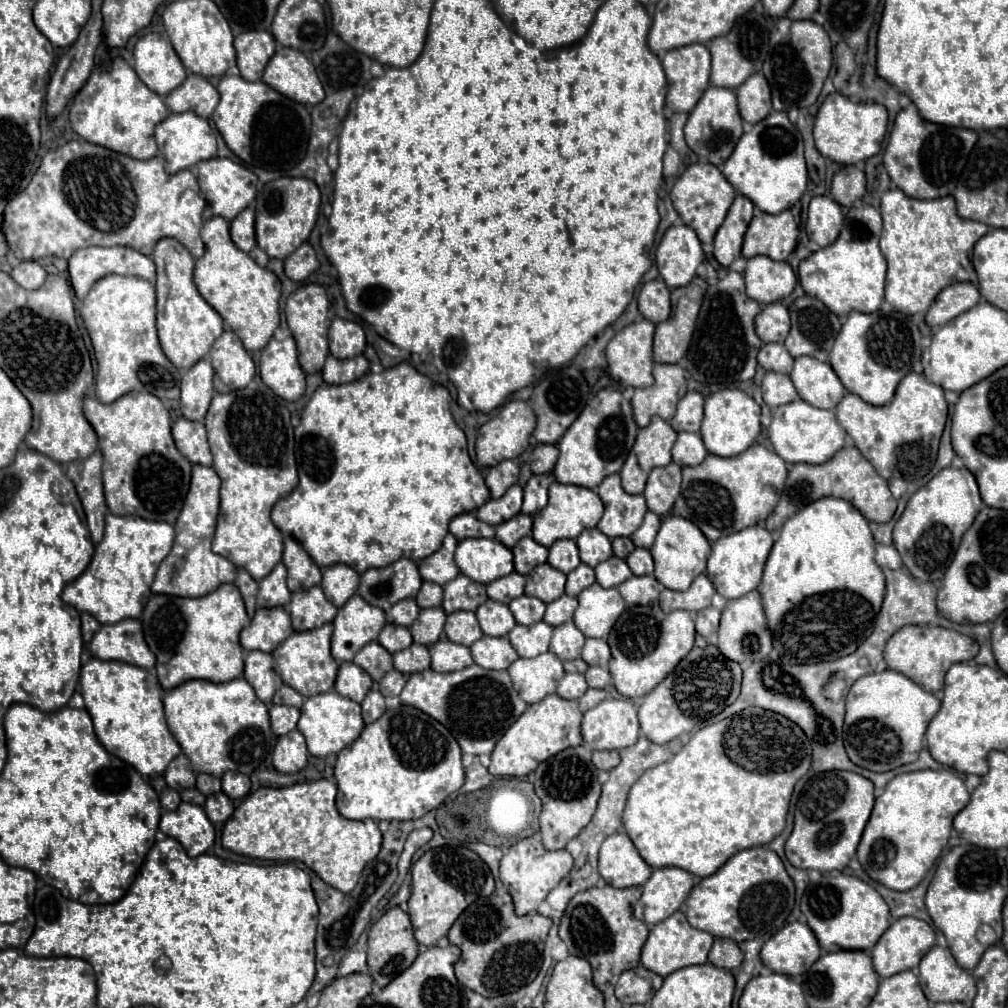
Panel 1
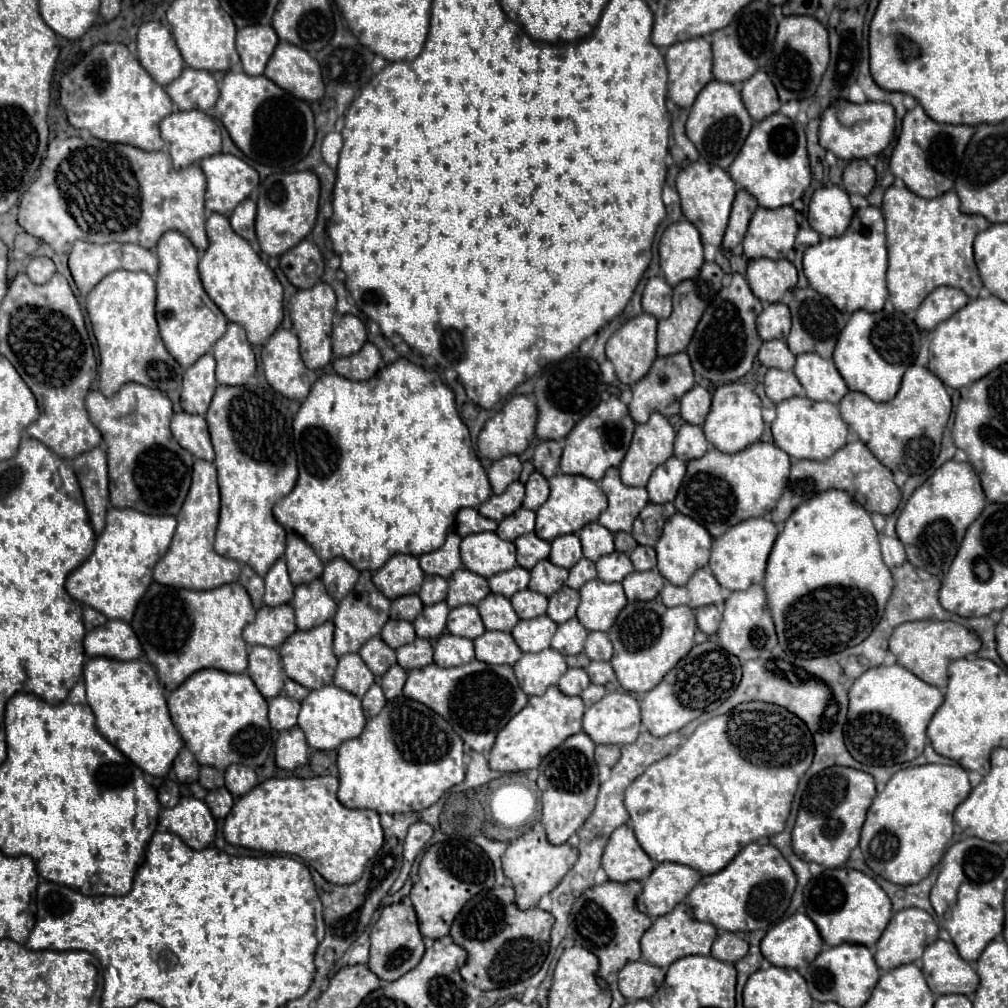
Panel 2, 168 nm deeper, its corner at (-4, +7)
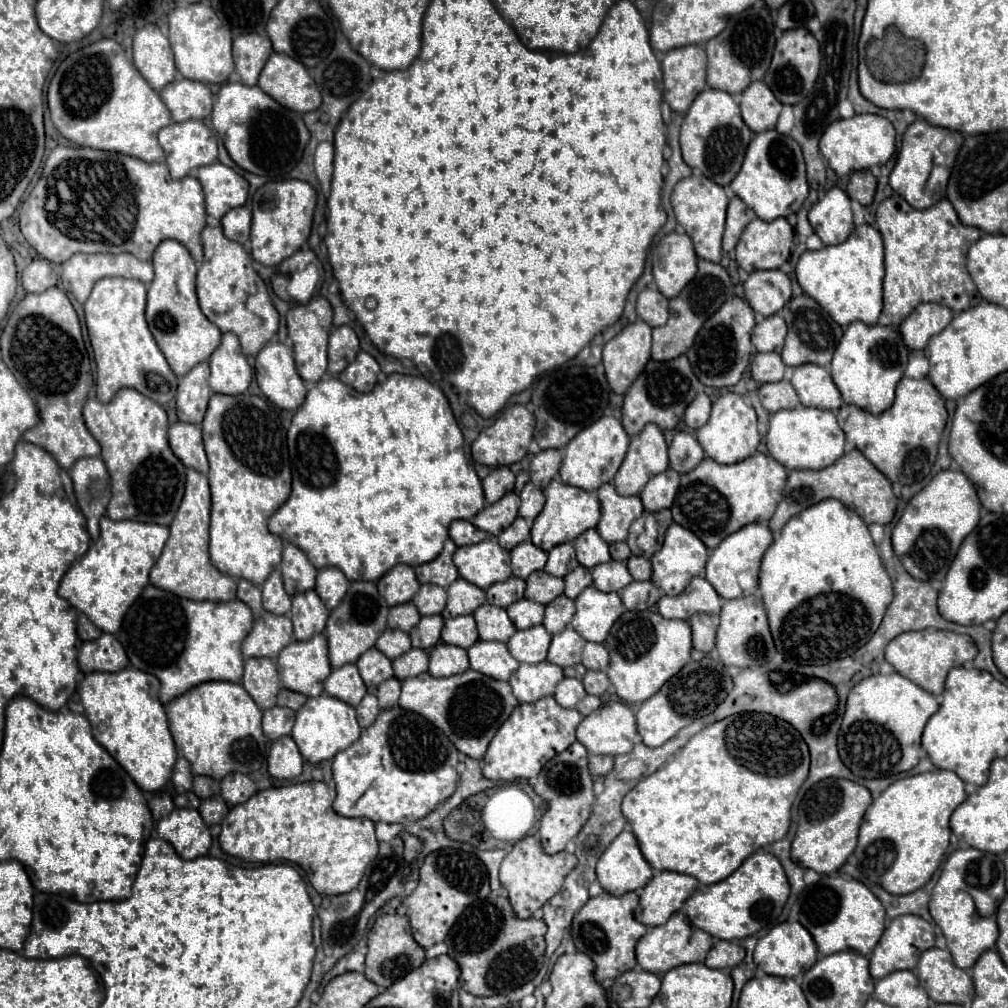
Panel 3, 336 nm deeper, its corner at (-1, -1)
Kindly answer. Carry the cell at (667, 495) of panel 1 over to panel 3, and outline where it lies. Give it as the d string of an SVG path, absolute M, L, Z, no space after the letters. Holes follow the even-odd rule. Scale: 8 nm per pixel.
M667 469L655 475L653 479L649 479L645 489L641 491L641 501L645 511L655 513L671 507L677 489L679 489L679 473L673 469Z

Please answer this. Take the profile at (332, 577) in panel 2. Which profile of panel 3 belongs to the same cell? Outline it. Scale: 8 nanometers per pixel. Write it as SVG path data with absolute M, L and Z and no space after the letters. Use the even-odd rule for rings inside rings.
M337 567L319 569L315 591L329 609L335 609L349 589L349 579Z

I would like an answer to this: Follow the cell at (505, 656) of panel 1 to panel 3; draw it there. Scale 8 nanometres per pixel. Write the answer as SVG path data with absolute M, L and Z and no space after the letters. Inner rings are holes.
M479 641L475 643L475 647L469 647L467 653L471 669L493 679L507 681L511 673L519 667L519 661L509 653L507 645L501 641Z

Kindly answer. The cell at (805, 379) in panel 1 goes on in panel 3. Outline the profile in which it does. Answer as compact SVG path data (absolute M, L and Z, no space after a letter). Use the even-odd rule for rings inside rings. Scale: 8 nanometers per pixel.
M799 365L791 377L791 385L799 395L797 407L819 407L837 411L843 405L841 393L835 387L829 371L819 365Z

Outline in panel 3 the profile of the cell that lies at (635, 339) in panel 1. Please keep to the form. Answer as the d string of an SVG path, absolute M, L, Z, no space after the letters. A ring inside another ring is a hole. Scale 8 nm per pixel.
M645 321L627 325L603 347L605 377L615 393L625 393L651 359L651 327Z

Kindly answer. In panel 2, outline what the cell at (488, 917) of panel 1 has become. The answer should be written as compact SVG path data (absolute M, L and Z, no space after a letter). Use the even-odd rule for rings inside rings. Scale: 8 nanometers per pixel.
M496 885L470 899L452 923L452 941L468 953L460 975L466 983L472 983L482 991L510 987L514 983L530 979L540 971L548 955L554 917L538 907L520 911L514 905L514 889L510 885Z

